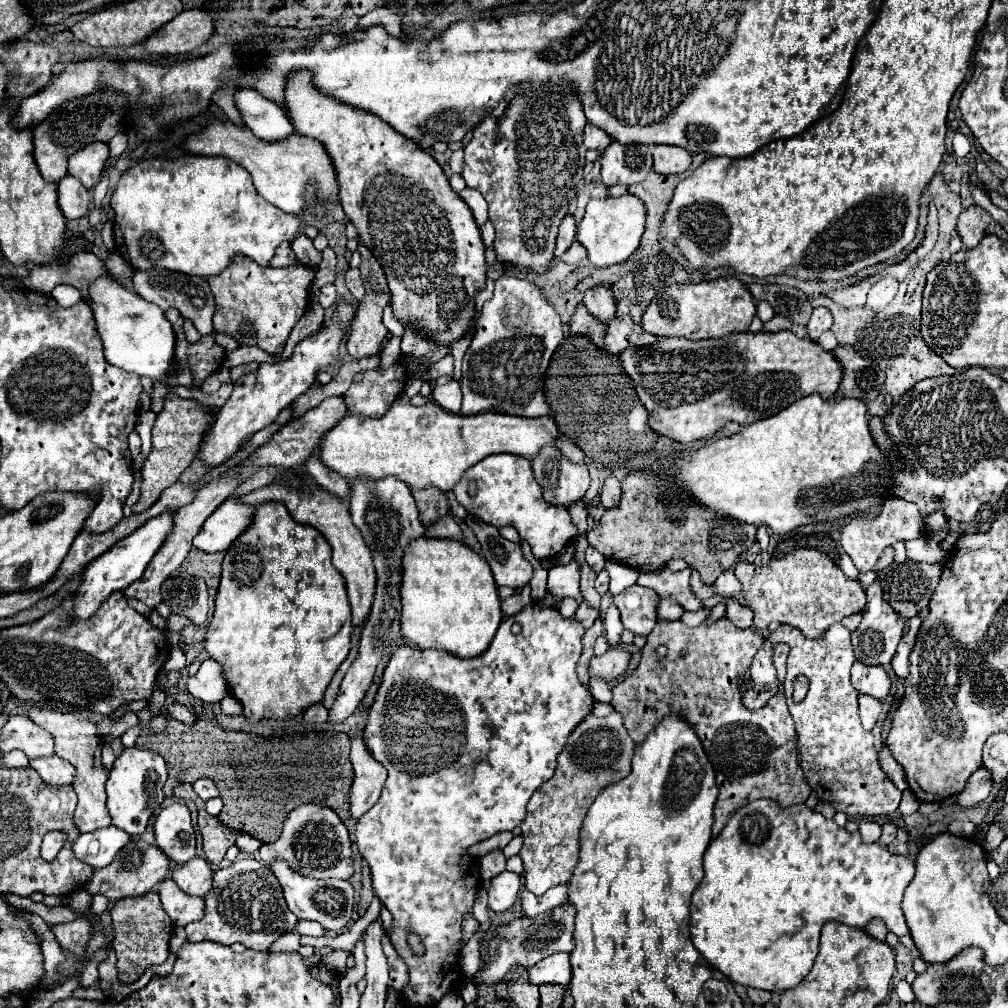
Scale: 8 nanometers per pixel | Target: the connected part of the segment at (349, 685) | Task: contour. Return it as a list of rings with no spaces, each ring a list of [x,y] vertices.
[[[393,476],[383,478],[383,480],[355,480],[355,484],[351,484],[349,502],[351,502],[353,522],[355,522],[355,526],[359,526],[359,530],[373,554],[373,562],[375,562],[375,570],[377,570],[377,592],[375,592],[371,616],[369,616],[369,620],[363,628],[363,634],[361,634],[359,654],[341,682],[339,694],[329,710],[329,722],[343,722],[357,710],[357,706],[361,704],[361,700],[373,680],[379,660],[383,660],[383,656],[389,656],[389,652],[393,648],[393,646],[389,646],[389,640],[395,642],[401,638],[401,626],[399,626],[401,624],[401,616],[399,616],[401,614],[401,600],[399,600],[401,556],[413,538],[423,536],[423,524],[419,520],[415,500],[413,500],[407,484],[403,484],[401,480],[395,480]]]

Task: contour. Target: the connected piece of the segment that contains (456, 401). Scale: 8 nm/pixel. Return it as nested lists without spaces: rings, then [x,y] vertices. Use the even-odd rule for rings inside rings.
[[[451,380],[451,382],[443,384],[443,386],[435,386],[433,392],[431,392],[431,400],[435,400],[435,398],[439,398],[443,408],[447,408],[451,412],[461,410],[463,396],[461,396],[461,388],[459,388],[459,384],[455,380]]]

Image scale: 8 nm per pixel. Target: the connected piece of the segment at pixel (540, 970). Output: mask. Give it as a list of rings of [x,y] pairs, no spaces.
[[[557,952],[557,954],[551,954],[551,956],[543,958],[541,962],[537,962],[535,966],[529,968],[529,980],[537,986],[541,986],[541,984],[567,986],[569,980],[571,980],[569,954]]]

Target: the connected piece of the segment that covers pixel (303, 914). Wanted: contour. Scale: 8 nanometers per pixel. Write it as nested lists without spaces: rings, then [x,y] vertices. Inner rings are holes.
[[[273,860],[269,868],[283,888],[283,896],[289,910],[297,918],[315,920],[325,930],[331,930],[331,932],[339,932],[351,922],[355,902],[353,902],[353,886],[347,880],[315,880],[309,876],[299,876],[299,872],[295,872],[285,860]]]

